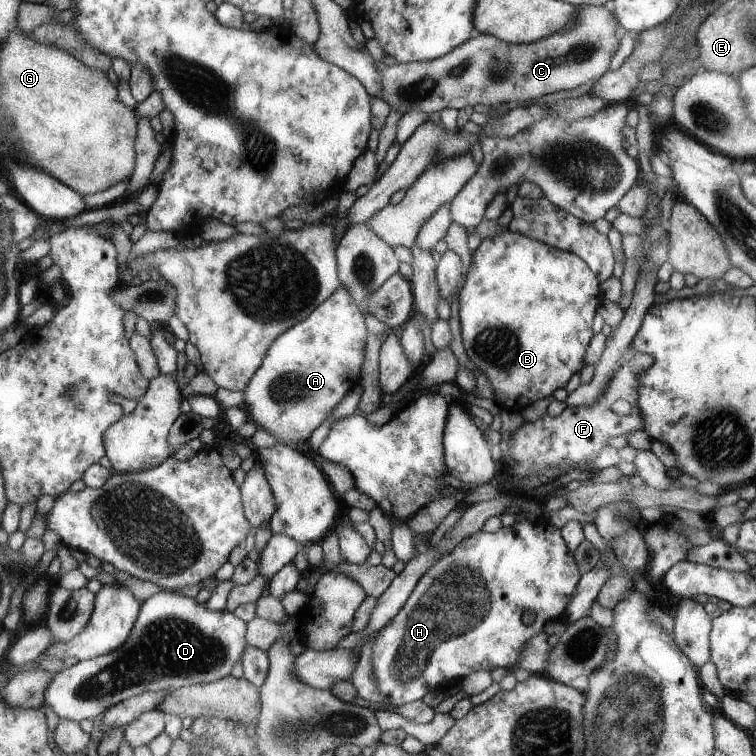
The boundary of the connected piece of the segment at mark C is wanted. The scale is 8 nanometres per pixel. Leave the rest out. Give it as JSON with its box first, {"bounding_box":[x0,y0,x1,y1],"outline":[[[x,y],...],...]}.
{"bounding_box":[381,5,626,114],"outline":[[[580,5],[580,18],[572,30],[560,30],[558,34],[542,38],[532,44],[512,45],[496,36],[475,34],[468,42],[452,49],[443,57],[424,62],[410,62],[381,66],[384,74],[384,101],[402,114],[408,112],[440,112],[444,108],[462,110],[466,106],[484,104],[494,106],[508,102],[526,102],[560,90],[572,90],[578,86],[598,81],[609,71],[610,59],[619,49],[621,38],[626,31],[611,11],[610,5]]]}

